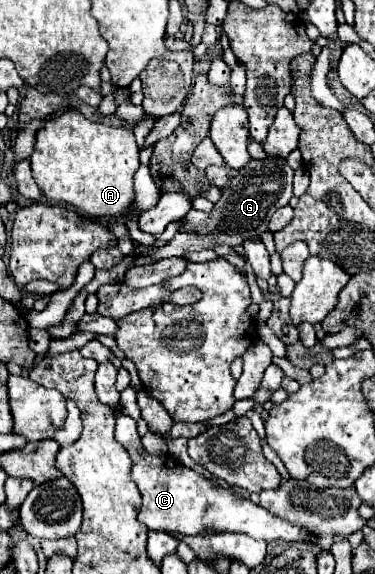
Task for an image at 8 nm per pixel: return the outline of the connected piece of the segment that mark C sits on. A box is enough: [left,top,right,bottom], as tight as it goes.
[115,413,309,543]

